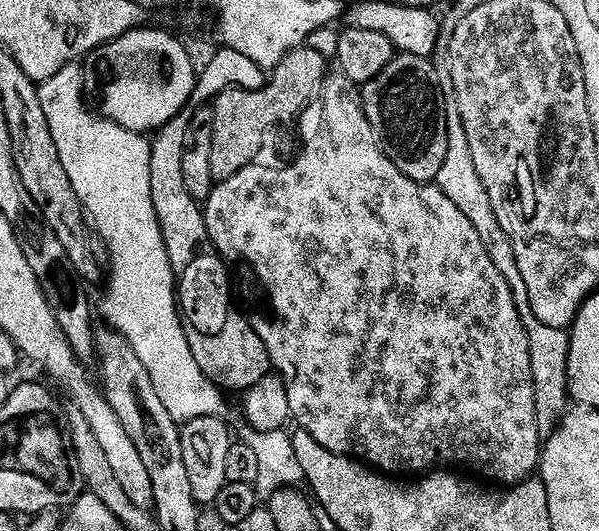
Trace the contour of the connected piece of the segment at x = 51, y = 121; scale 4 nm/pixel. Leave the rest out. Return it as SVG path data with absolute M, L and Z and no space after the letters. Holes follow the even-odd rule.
M79 66L54 73L54 77L39 84L39 89L46 125L50 125L50 137L58 145L58 157L62 157L70 185L74 185L74 193L78 193L85 212L108 242L108 255L112 258L108 299L112 303L124 303L127 299L132 302L132 315L125 319L112 315L107 326L118 329L134 353L138 353L138 361L146 365L146 373L150 373L150 381L154 381L166 413L177 424L198 417L223 416L225 392L198 369L198 361L190 353L190 341L186 341L180 324L178 272L170 261L164 231L154 209L151 142L139 131L127 131L99 114L88 112L84 73ZM124 278L128 278L128 283Z

